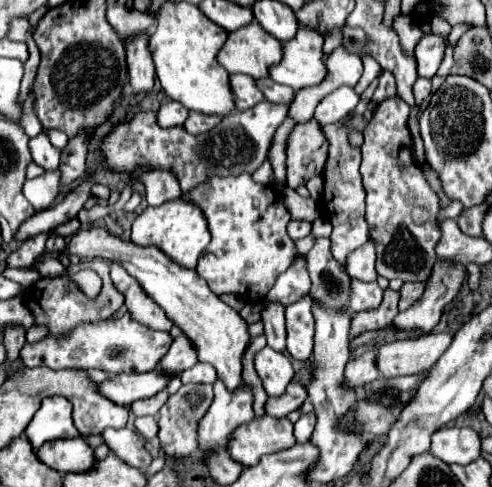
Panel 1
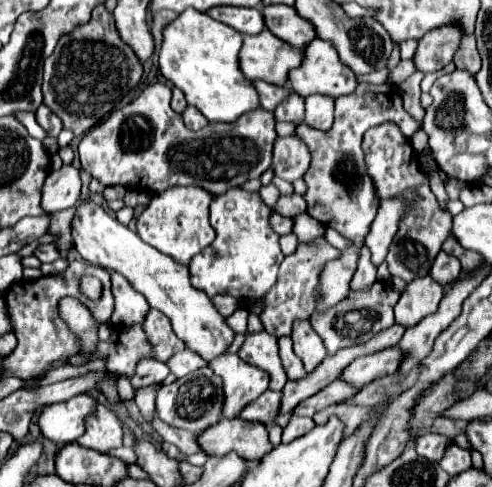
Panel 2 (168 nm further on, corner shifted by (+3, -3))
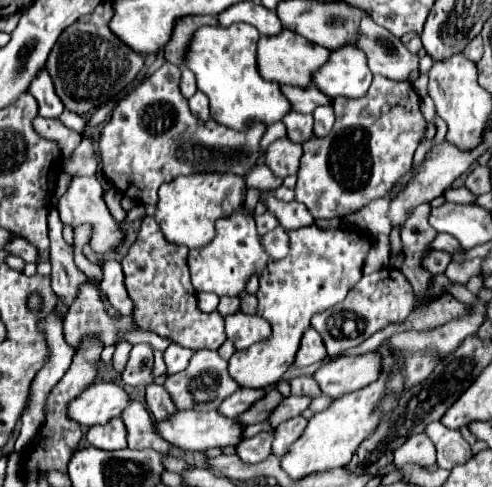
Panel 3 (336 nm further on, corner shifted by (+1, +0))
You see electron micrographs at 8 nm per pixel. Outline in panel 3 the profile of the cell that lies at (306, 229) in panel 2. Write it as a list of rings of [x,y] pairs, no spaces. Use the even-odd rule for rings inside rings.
[[[262,194],[262,200],[268,206],[268,212],[272,212],[274,216],[278,216],[280,226],[286,230],[294,230],[294,228],[302,228],[302,226],[310,226],[314,222],[314,218],[310,216],[308,208],[304,208],[304,204],[300,202],[280,202],[274,198],[274,194]]]

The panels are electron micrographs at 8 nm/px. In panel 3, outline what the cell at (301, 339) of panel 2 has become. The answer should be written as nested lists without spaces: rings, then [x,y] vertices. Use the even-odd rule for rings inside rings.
[[[308,328],[300,340],[300,348],[296,352],[296,368],[304,368],[308,364],[320,362],[322,358],[326,358],[326,348],[322,338],[318,336],[318,332],[314,328]]]

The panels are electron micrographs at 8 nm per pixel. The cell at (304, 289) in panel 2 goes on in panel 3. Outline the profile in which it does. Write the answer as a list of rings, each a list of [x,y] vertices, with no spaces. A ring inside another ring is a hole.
[[[316,224],[290,230],[290,252],[278,260],[270,274],[260,276],[258,316],[270,322],[272,336],[266,344],[256,344],[246,352],[234,352],[228,360],[228,372],[240,388],[266,388],[282,380],[292,366],[298,344],[310,318],[316,312],[338,304],[346,292],[362,278],[362,264],[370,250],[370,238],[358,230],[320,230]]]

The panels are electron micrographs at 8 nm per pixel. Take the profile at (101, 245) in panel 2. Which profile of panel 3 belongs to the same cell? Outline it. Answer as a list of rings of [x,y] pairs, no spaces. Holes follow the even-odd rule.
[[[76,176],[76,178],[72,178],[72,184],[70,184],[66,196],[62,196],[62,200],[58,202],[58,212],[60,212],[60,218],[66,226],[78,228],[82,224],[88,224],[92,228],[88,246],[98,254],[108,254],[108,252],[120,248],[126,240],[126,234],[120,228],[120,224],[112,218],[106,202],[102,198],[102,186],[94,176],[88,176],[88,178],[78,178]]]

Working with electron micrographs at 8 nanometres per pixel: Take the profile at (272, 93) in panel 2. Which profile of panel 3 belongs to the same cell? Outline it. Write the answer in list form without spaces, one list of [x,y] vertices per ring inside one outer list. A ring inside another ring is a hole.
[[[282,84],[280,86],[280,92],[292,104],[292,108],[296,112],[302,112],[302,114],[312,114],[316,106],[322,106],[322,104],[330,104],[332,102],[328,96],[324,96],[314,86],[300,88],[300,86],[286,86],[286,84]]]

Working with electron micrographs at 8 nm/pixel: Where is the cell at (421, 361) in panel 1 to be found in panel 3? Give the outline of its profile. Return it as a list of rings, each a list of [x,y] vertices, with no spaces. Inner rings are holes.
[[[374,350],[360,356],[342,356],[322,366],[314,374],[314,380],[326,396],[340,398],[372,384],[378,380],[382,370],[382,354]]]

